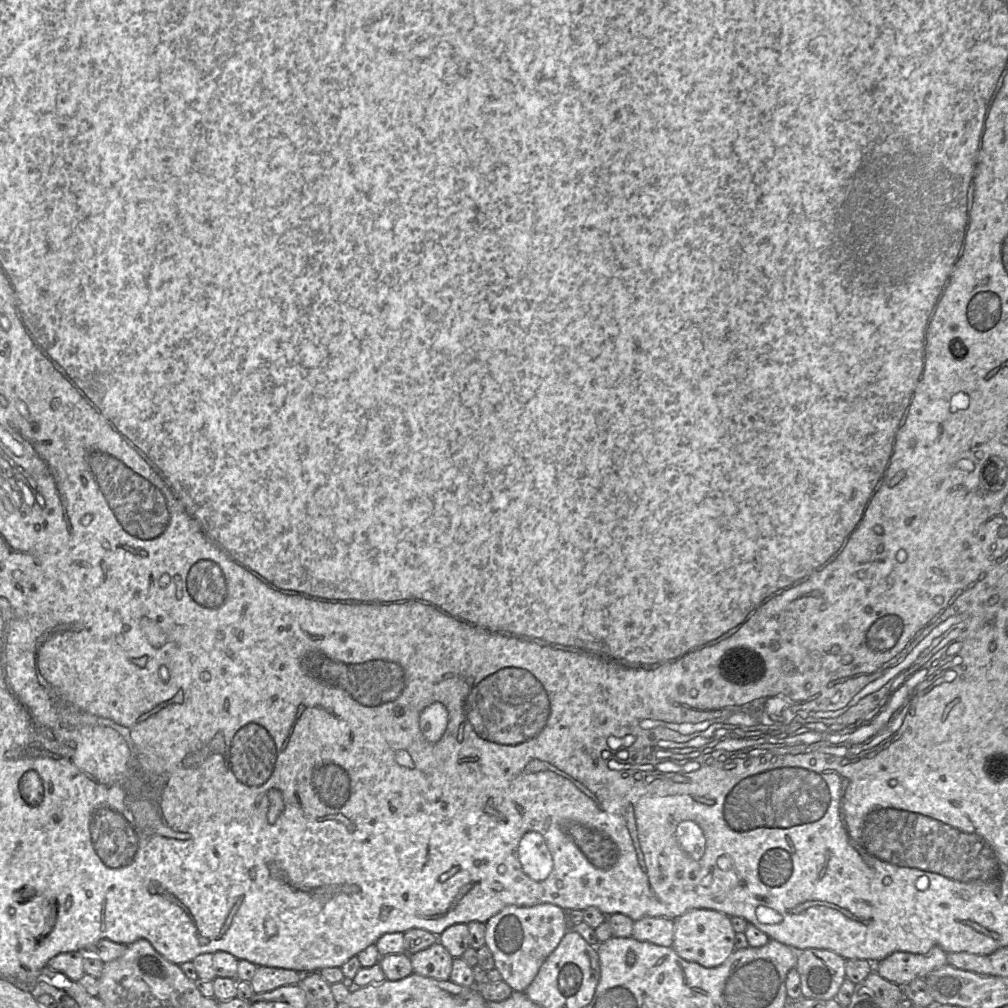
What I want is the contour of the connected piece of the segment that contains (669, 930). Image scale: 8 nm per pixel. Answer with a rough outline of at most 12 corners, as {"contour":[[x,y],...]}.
{"contour":[[643,917],[632,937],[672,947],[675,919]]}

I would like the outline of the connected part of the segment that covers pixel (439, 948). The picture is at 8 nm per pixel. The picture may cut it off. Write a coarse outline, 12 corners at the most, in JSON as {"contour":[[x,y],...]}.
{"contour":[[440,942],[409,955],[413,973],[449,980],[454,957]]}

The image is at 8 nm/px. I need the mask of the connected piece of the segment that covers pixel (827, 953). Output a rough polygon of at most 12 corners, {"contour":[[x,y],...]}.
{"contour":[[827,949],[798,952],[804,998],[835,998],[844,959]]}

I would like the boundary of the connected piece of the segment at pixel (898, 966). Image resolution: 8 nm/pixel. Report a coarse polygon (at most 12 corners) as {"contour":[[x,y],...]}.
{"contour":[[933,947],[897,951],[874,963],[884,979],[903,986],[948,964]]}

